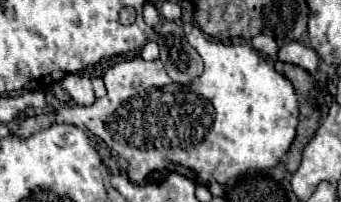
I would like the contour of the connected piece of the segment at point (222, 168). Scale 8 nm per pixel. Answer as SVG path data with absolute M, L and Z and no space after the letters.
M186 23L184 29L188 43L204 61L204 73L192 83L174 83L158 59L144 61L138 57L122 61L110 67L102 77L108 89L106 97L98 99L90 107L64 107L58 109L56 115L48 113L26 117L16 133L28 137L52 123L72 123L88 129L110 149L114 149L118 157L128 161L128 177L134 183L142 183L144 177L152 171L168 169L200 185L210 185L214 181L224 185L230 177L236 177L250 169L274 167L288 153L296 135L298 101L292 83L274 67L270 67L266 59L252 49L252 45L224 45L220 41L210 41L204 37L206 33L192 23Z

